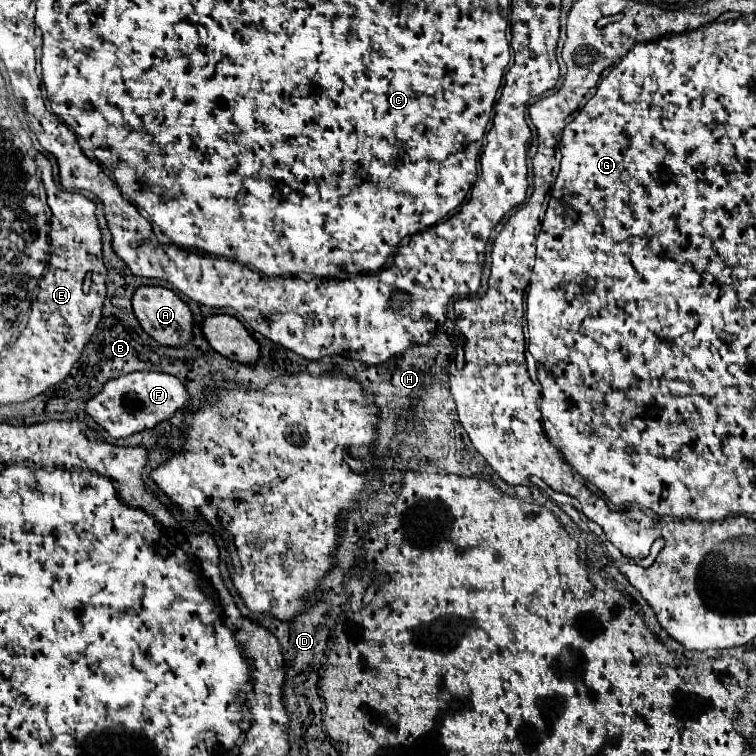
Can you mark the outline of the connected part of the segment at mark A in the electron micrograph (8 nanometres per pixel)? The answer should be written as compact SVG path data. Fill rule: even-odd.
M140 286L132 296L132 308L134 308L134 314L140 322L140 326L144 328L144 332L148 336L152 336L158 344L182 348L184 344L192 342L194 316L190 312L188 304L178 294L174 294L172 290L162 288L162 286Z

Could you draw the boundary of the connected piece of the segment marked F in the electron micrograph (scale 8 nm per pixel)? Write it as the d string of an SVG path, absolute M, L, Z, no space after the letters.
M132 372L106 382L104 388L86 404L86 412L104 430L108 430L112 438L128 438L136 432L154 428L156 424L172 418L178 410L188 408L188 404L188 390L176 376L162 372Z

